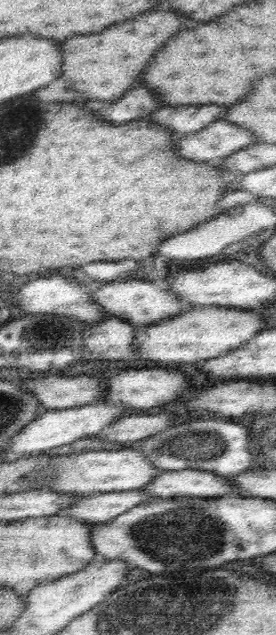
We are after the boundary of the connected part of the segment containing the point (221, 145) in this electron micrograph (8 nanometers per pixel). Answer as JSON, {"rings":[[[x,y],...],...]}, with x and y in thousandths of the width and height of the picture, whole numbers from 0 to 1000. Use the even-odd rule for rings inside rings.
{"rings":[[[786,191],[757,197],[750,203],[714,206],[699,216],[685,213],[652,216],[670,216],[670,219],[634,225],[641,235],[627,238],[656,241],[649,244],[656,249],[703,255],[786,255],[830,247],[851,238],[924,228],[924,216],[902,206],[830,191]]]}

